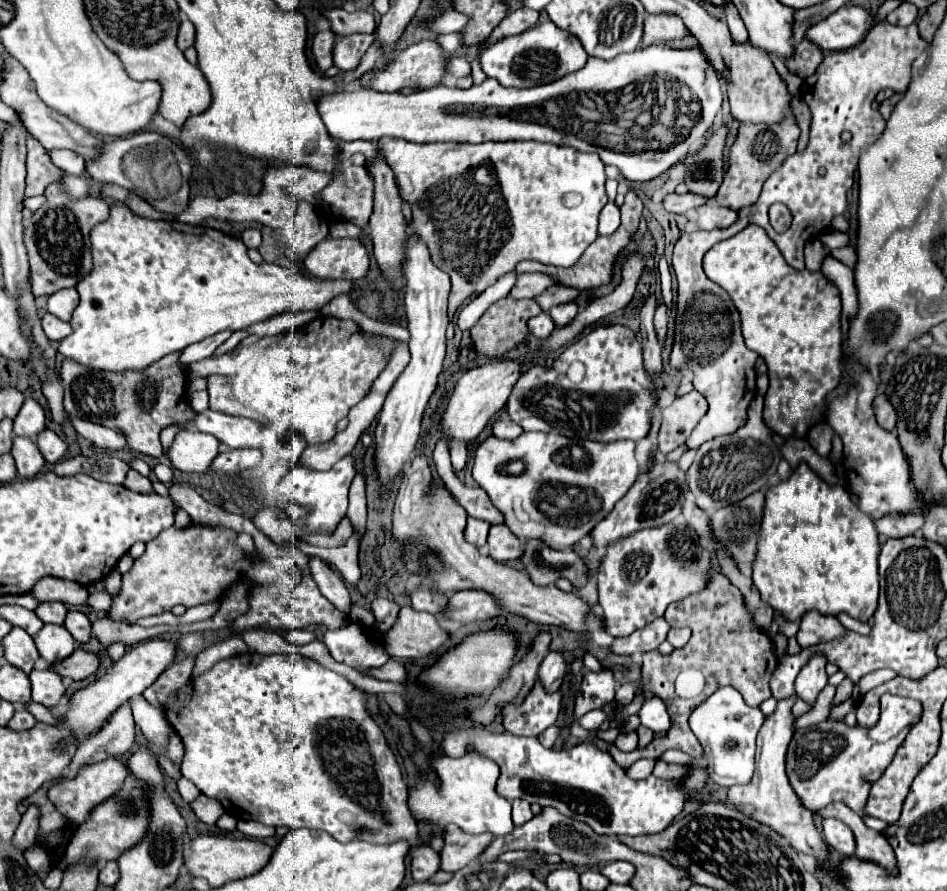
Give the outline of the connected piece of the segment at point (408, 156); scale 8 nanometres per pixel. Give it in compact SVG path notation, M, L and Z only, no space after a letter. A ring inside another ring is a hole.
M395 137L379 139L379 149L395 173L399 195L411 207L411 223L419 239L429 247L433 263L451 277L447 337L453 337L453 313L457 307L469 297L483 293L499 277L515 271L519 261L533 259L545 265L571 267L597 239L599 213L607 203L605 165L597 153L581 153L571 147L539 141L489 141L471 145L455 141L411 143ZM477 169L485 169L485 183L477 179Z

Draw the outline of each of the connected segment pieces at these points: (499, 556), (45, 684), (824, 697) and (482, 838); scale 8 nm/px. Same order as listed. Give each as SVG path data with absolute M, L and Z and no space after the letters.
M491 525L487 545L489 545L489 555L495 561L509 561L521 557L523 543L505 525Z
M33 669L29 679L31 679L31 687L33 687L33 701L41 703L45 707L57 705L65 693L61 677L53 669L45 669L45 671Z
M827 685L827 687L821 691L821 695L817 697L817 701L815 701L815 709L811 709L809 713L801 715L801 717L795 721L797 729L809 727L809 725L813 725L813 723L819 723L819 721L827 719L827 717L829 717L829 705L831 705L833 697L835 697L835 687L833 687L833 685Z
M449 825L443 833L445 847L441 851L441 869L459 871L461 867L477 861L477 857L493 841L493 835L467 835L457 825Z

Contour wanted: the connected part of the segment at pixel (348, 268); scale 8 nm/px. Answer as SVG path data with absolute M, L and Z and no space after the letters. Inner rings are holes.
M325 239L305 257L307 271L317 279L363 279L369 265L369 251L361 239Z

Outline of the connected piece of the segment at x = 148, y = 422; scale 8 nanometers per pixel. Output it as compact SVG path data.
M171 353L153 363L145 371L93 371L85 365L79 365L73 359L63 359L61 365L61 383L65 389L63 407L71 417L87 419L105 427L113 427L115 431L127 437L127 445L135 453L161 457L163 447L159 441L159 433L163 427L177 423L193 423L197 413L189 405L187 399L187 377L185 367L179 363L181 353Z

